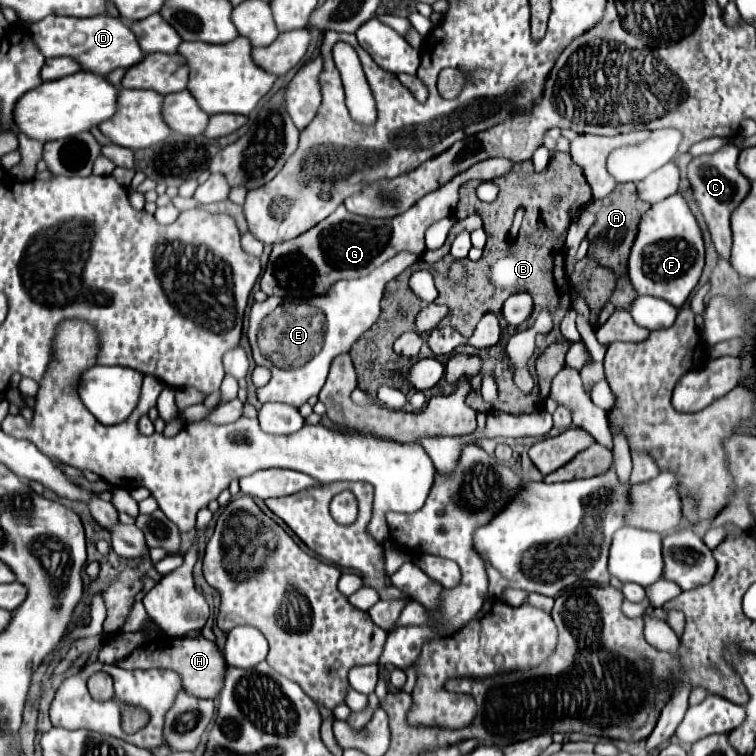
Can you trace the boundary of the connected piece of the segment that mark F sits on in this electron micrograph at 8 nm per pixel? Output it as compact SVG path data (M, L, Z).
M680 192L654 204L640 220L638 236L628 260L628 274L638 294L650 294L682 308L696 288L704 268L704 238L696 216Z

